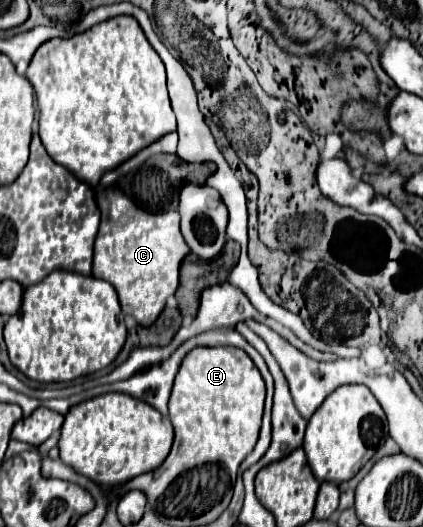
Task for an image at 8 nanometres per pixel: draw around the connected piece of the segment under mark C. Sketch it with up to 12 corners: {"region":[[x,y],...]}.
{"region":[[98,185],[93,277],[149,327],[189,253],[179,213]]}

